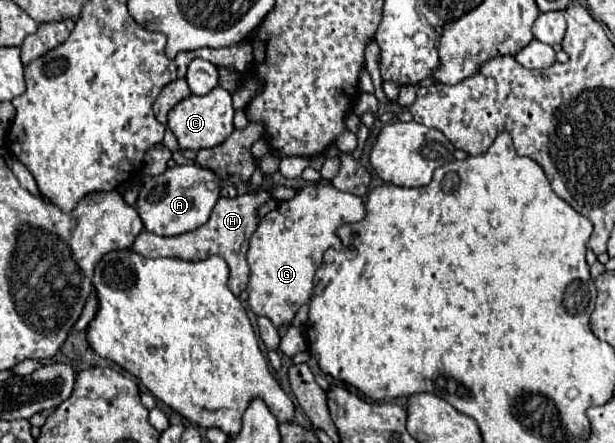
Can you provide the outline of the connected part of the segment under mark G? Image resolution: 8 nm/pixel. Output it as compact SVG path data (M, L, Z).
M310 184L304 186L292 200L284 200L268 212L256 232L252 234L250 240L250 250L248 250L248 264L250 264L250 282L248 282L248 304L256 316L266 316L272 320L272 324L278 328L282 324L290 324L294 314L302 304L306 304L312 296L312 278L316 270L322 264L322 254L328 248L340 248L340 240L336 236L336 230L342 224L354 224L364 218L364 200L360 196L336 190L332 184Z

